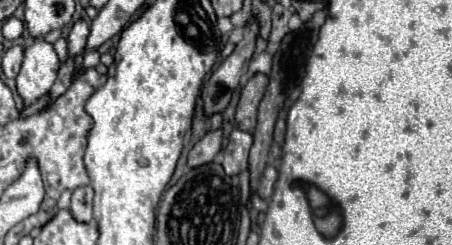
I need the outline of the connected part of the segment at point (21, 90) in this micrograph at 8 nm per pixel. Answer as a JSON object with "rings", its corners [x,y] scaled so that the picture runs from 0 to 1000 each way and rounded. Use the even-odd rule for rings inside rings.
{"rings":[[[80,155],[75,180],[53,204],[49,286],[35,310],[35,367],[53,433],[75,424],[84,400],[111,376],[124,327],[128,269],[133,269],[133,245],[115,180],[97,171],[93,155]]]}

